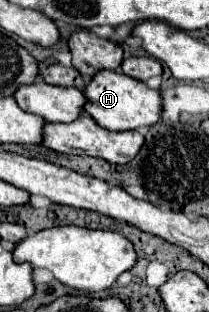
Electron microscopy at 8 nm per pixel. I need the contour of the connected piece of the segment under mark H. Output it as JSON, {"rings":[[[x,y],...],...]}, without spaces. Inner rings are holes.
{"rings":[[[100,71],[86,85],[84,95],[88,99],[86,113],[92,115],[102,127],[110,131],[134,131],[140,127],[152,127],[162,119],[162,95],[158,89],[150,89],[146,83],[136,81],[120,71]]]}

